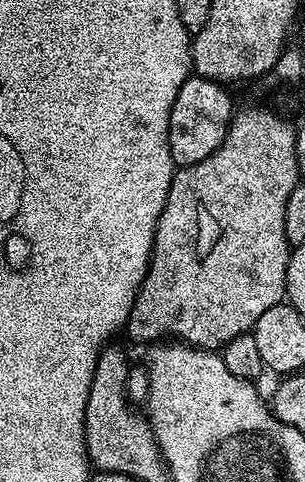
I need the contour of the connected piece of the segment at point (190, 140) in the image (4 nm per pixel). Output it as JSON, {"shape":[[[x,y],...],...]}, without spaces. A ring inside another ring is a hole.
{"shape":[[[189,76],[185,84],[181,84],[169,116],[169,148],[176,167],[192,166],[205,160],[225,140],[233,109],[230,96],[223,90],[226,89],[220,83],[198,76]]]}

